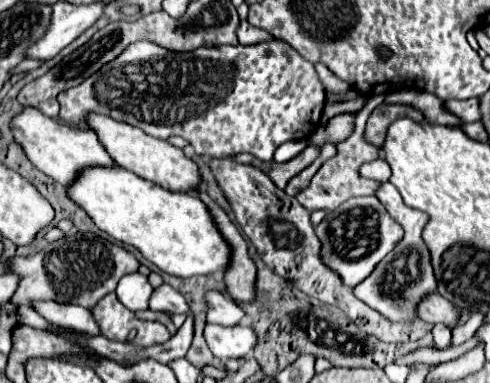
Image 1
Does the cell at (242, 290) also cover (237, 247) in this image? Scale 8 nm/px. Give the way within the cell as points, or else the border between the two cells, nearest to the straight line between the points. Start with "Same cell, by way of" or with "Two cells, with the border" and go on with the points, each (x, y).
Same cell, by way of (239, 269)

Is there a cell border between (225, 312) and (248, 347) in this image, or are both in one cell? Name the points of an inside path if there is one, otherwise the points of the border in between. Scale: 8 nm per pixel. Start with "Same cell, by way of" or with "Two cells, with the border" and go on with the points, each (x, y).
Two cells, with the border (207, 323), (223, 325), (224, 327), (232, 328), (234, 327), (234, 325), (243, 324), (243, 322), (246, 321)

